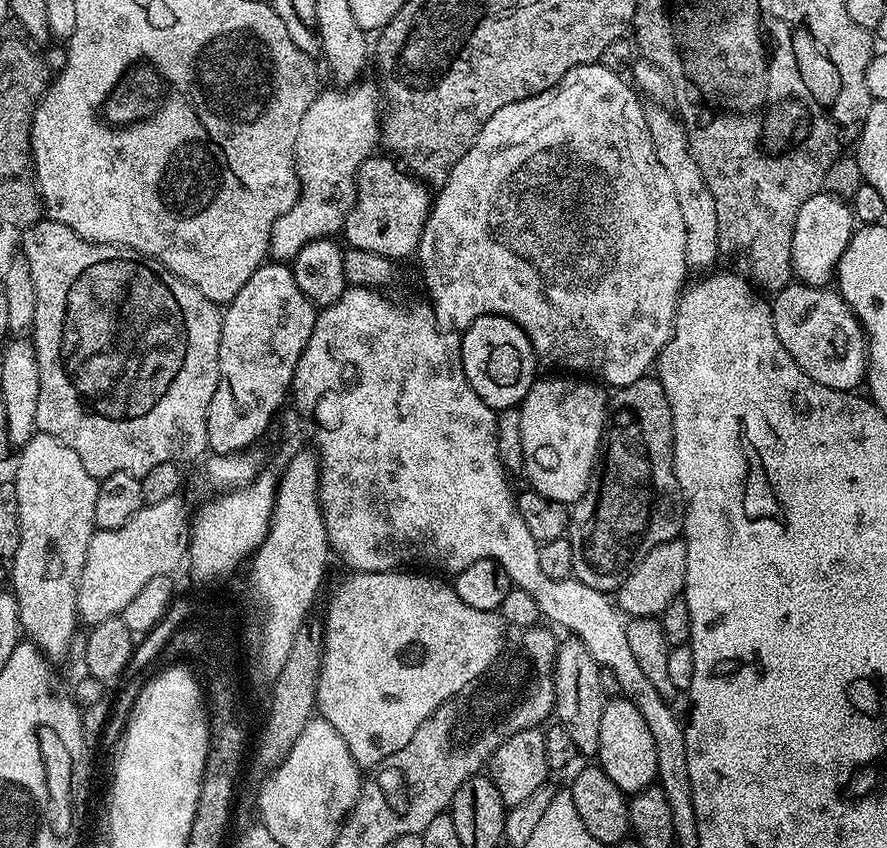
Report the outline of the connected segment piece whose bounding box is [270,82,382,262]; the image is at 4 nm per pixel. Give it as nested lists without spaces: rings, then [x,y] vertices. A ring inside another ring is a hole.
[[[360,83],[325,87],[314,102],[310,102],[310,110],[302,114],[296,143],[300,197],[272,227],[270,252],[277,261],[291,261],[306,242],[335,237],[355,206],[356,175],[369,163],[368,155],[382,140],[382,93],[375,83]]]

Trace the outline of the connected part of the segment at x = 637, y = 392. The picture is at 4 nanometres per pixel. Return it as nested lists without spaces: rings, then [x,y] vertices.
[[[655,375],[611,393],[602,448],[606,466],[598,494],[594,497],[595,489],[588,487],[584,497],[571,505],[567,538],[574,550],[572,576],[612,594],[654,546],[675,540],[682,532],[680,483],[672,465],[670,402]]]

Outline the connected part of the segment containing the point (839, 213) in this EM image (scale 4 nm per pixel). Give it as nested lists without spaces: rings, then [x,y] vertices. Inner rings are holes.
[[[825,192],[812,195],[802,204],[794,222],[792,271],[795,279],[812,288],[823,288],[833,279],[838,262],[852,240],[856,224],[851,205],[840,197]]]

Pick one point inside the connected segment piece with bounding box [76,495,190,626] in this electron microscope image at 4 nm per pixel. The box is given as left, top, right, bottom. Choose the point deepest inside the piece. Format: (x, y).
(150, 544)

